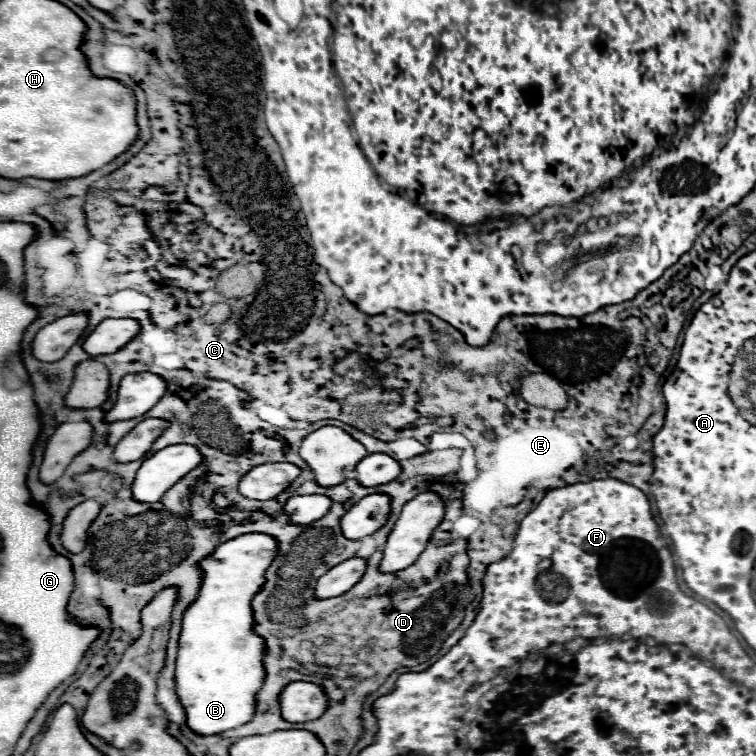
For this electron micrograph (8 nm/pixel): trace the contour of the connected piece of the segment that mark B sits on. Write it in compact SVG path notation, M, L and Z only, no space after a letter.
M244 534L244 536L232 538L232 540L228 540L228 542L220 544L220 546L216 546L210 556L202 558L202 560L198 562L198 568L200 568L200 572L202 572L202 586L200 586L200 592L198 592L196 600L194 600L194 602L184 610L184 614L182 614L182 632L180 632L178 656L176 656L176 692L178 692L180 704L184 706L184 712L186 712L186 726L188 726L194 734L198 734L198 736L214 736L214 734L220 734L220 732L238 728L238 726L250 722L250 718L252 718L252 714L254 714L256 694L258 694L258 690L262 688L262 682L264 682L264 666L262 666L264 640L254 634L254 620L252 620L250 600L254 598L256 592L260 592L260 588L262 588L262 584L264 584L264 572L266 572L266 568L270 566L270 562L276 558L276 554L278 554L278 542L276 542L272 536L266 536L266 534Z

